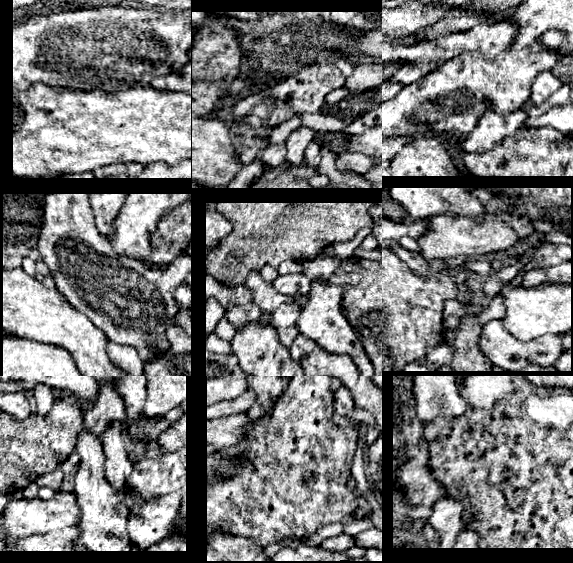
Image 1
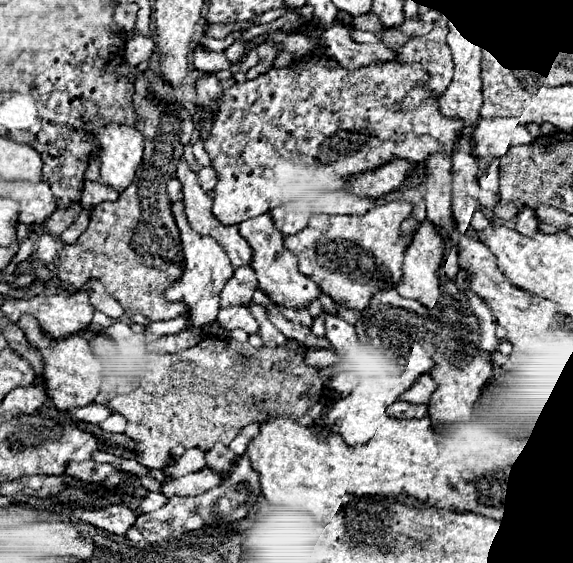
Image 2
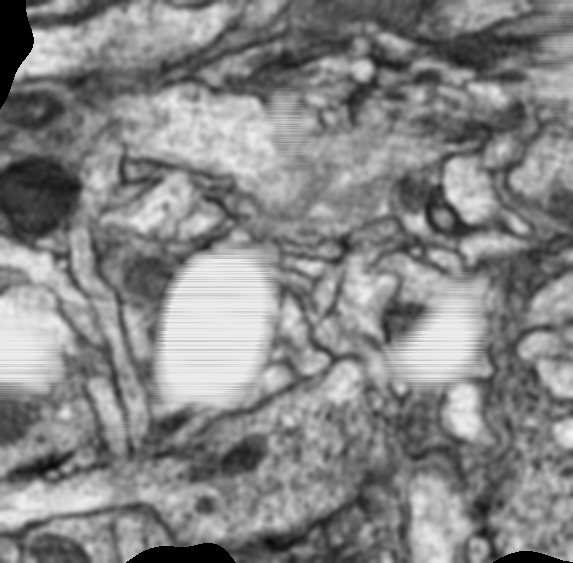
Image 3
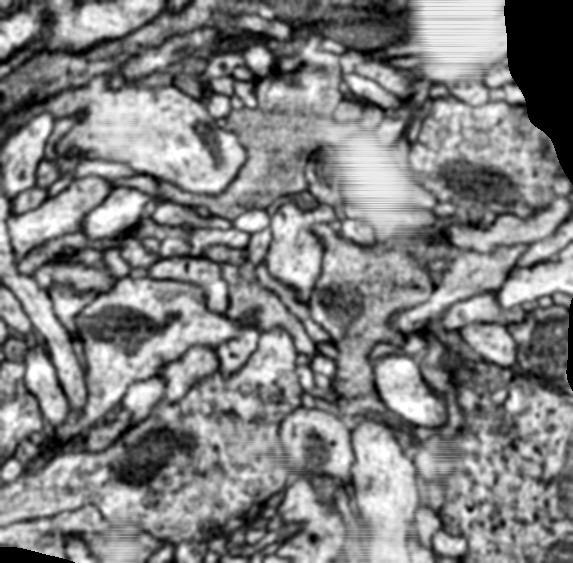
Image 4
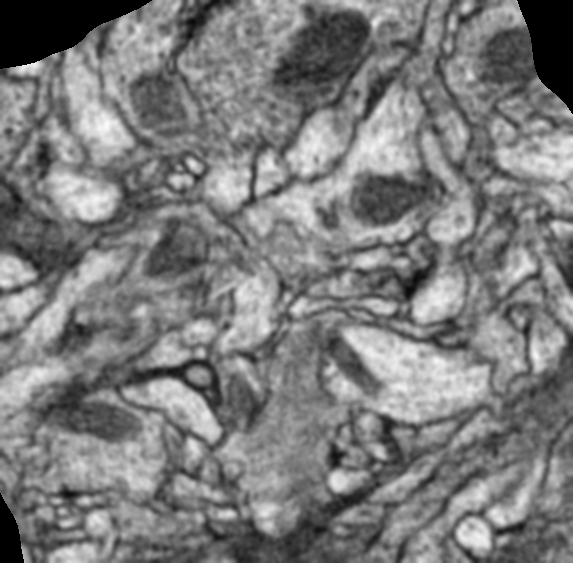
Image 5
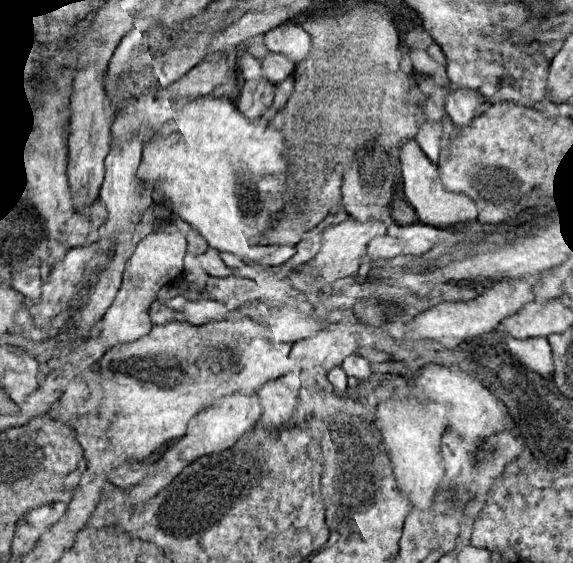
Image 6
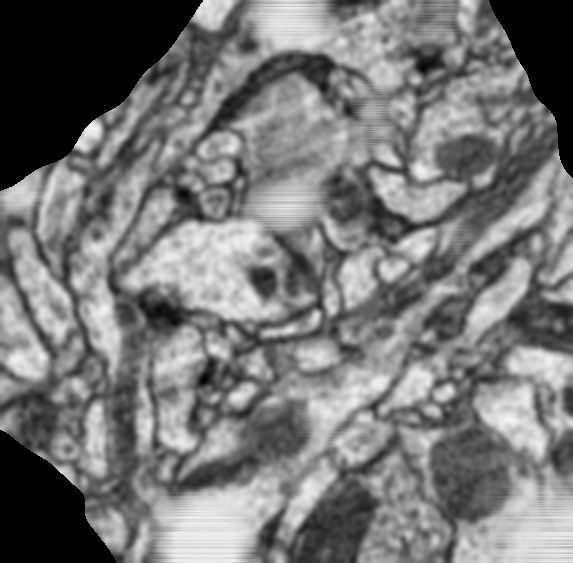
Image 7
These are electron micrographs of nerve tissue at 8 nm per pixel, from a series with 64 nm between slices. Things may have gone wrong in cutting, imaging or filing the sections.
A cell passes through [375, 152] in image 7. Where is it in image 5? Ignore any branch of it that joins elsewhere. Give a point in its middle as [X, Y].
[196, 449]

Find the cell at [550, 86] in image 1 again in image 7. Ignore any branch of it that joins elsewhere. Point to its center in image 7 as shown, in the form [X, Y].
[482, 10]

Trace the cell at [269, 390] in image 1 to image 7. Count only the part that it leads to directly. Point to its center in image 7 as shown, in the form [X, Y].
[303, 502]

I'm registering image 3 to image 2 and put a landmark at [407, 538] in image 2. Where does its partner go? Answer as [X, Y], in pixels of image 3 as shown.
[122, 45]

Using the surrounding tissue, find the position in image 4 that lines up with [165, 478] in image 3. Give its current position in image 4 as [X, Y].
[108, 475]

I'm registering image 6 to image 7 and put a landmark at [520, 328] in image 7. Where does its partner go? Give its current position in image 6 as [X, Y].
[467, 354]

